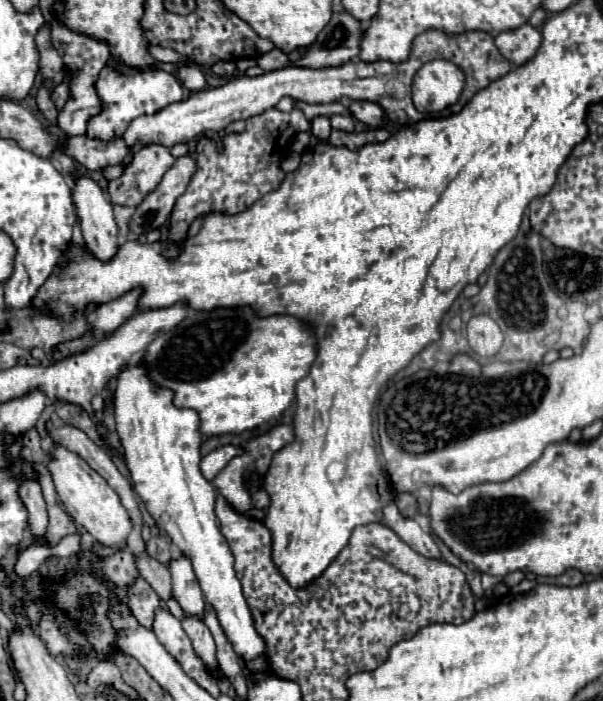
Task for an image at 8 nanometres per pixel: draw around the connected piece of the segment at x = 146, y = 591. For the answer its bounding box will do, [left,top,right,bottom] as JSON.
[129,578,161,628]

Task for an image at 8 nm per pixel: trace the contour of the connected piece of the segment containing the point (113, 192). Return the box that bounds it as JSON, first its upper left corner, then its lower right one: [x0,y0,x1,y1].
[107,144,175,206]

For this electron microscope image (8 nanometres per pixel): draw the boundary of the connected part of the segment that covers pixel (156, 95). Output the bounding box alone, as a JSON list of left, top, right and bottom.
[87,68,183,140]

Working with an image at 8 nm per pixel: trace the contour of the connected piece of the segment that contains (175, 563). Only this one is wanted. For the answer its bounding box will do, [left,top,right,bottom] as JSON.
[169,556,205,620]

